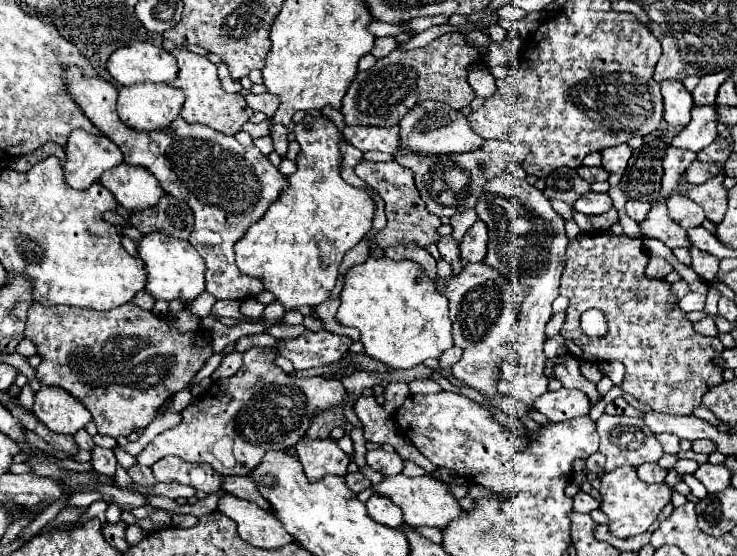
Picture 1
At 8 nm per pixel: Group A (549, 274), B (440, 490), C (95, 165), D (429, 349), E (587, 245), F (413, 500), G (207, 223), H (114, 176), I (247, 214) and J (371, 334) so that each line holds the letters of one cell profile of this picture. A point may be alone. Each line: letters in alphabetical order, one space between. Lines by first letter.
A
B F
C
D J
E
G I
H

